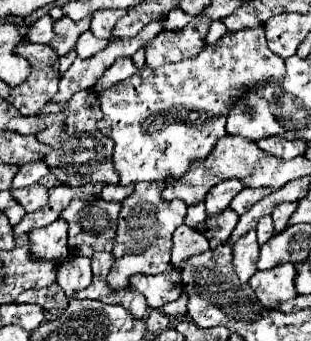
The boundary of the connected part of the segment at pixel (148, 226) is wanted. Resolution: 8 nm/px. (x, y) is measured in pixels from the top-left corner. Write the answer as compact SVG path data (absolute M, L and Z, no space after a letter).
M165 181L137 183L133 193L123 201L119 229L113 241L113 257L115 263L107 275L107 283L113 291L121 291L129 287L129 277L135 273L159 273L169 265L171 257L171 235L183 225L187 215L187 205L181 201L163 201L161 191L165 189Z

